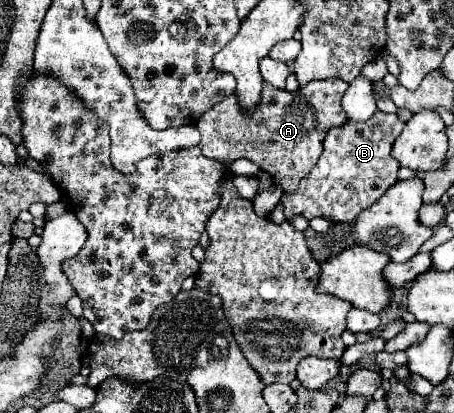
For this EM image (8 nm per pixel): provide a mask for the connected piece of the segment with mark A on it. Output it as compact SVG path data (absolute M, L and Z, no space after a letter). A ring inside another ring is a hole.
M338 78L314 80L296 92L286 92L264 84L262 104L250 116L238 108L238 98L232 94L196 122L202 134L198 146L206 158L214 158L218 162L248 158L264 172L272 174L274 184L282 186L284 192L292 192L320 158L326 132L346 122L346 114L342 110L342 94L346 88L348 84Z

